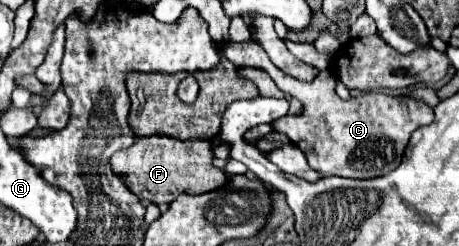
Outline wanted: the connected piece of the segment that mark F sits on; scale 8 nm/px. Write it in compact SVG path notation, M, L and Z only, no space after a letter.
M169 135L139 137L133 147L117 151L111 157L113 171L127 179L129 189L145 201L155 205L173 203L181 193L201 195L207 191L221 189L229 183L229 175L213 165L213 143L209 139L179 139Z

